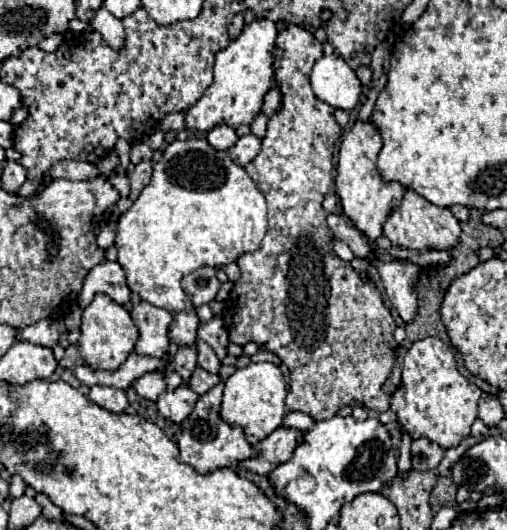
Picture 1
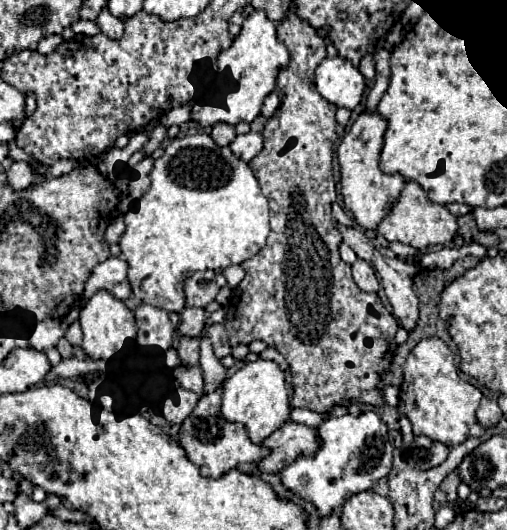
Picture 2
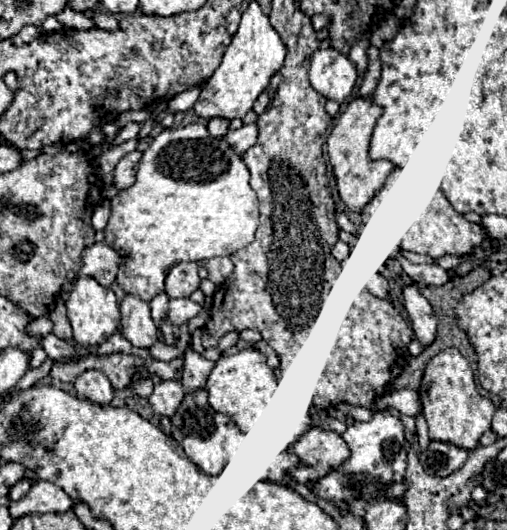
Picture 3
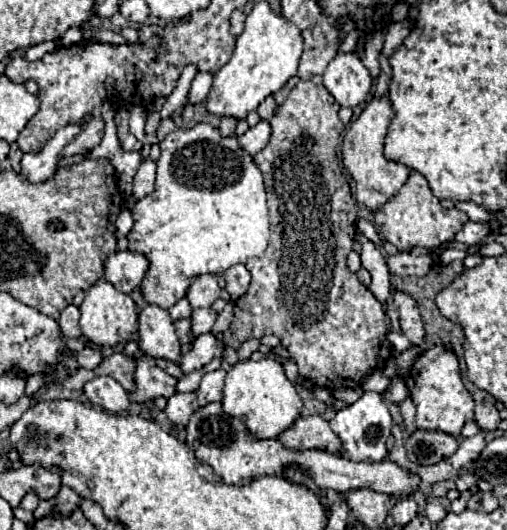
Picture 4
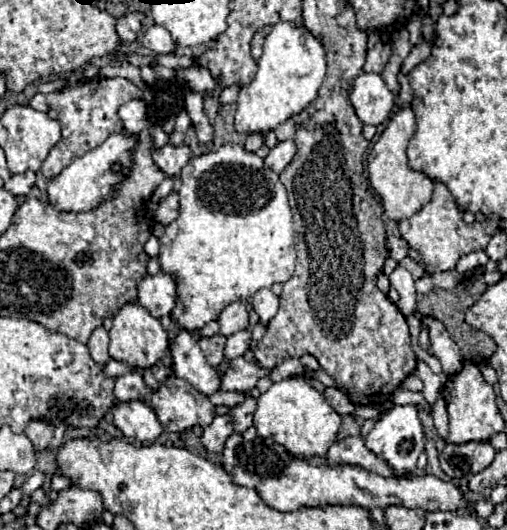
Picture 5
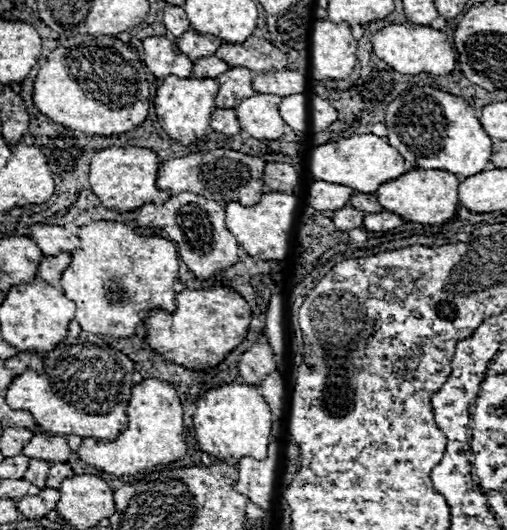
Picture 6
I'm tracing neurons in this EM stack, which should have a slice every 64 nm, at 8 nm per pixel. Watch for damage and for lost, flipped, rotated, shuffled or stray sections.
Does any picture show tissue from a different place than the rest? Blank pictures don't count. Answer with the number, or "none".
6

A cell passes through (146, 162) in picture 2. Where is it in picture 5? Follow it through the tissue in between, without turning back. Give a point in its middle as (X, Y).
(166, 211)

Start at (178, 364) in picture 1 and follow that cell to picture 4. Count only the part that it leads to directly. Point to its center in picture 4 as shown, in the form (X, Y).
(184, 326)

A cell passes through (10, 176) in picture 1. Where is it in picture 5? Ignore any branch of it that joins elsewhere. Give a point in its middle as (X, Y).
(89, 179)

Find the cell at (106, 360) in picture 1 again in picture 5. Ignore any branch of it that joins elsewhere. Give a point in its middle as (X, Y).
(138, 340)

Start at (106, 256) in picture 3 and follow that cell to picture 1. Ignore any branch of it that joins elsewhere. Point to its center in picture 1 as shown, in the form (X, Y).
(108, 278)

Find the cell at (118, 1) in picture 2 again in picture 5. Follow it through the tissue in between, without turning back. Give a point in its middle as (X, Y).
(157, 40)

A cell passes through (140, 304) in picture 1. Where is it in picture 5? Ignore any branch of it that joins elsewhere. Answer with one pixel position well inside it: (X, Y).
(188, 361)

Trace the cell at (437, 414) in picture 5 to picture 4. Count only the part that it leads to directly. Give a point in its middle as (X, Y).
(408, 411)

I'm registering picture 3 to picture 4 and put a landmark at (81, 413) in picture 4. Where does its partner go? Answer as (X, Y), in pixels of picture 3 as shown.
(69, 406)

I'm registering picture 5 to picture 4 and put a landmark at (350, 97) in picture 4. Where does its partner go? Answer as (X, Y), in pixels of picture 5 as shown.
(371, 116)

